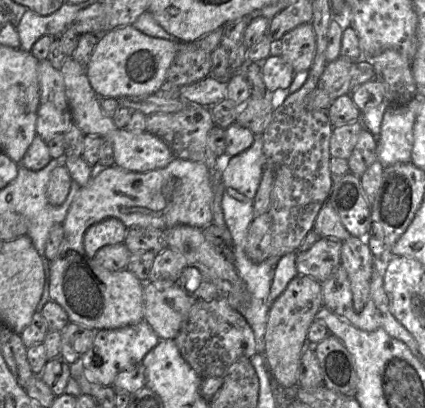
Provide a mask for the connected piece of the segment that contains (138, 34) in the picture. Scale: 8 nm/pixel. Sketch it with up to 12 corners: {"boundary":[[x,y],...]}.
{"boundary":[[132,25],[85,66],[101,98],[157,93],[179,42]]}

